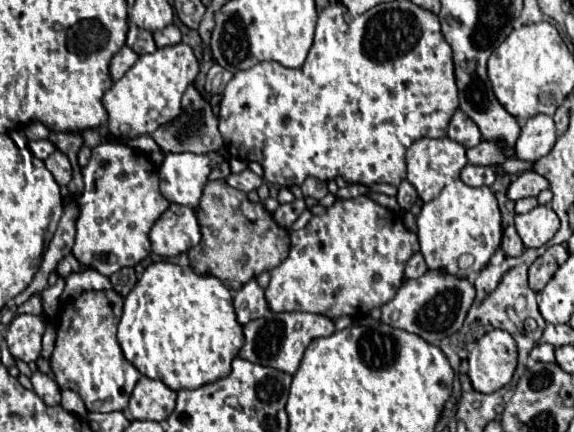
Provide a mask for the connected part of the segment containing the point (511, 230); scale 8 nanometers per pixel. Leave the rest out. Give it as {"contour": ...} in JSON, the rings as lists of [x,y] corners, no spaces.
{"contour":[[[513,225],[505,227],[505,231],[503,231],[503,245],[501,247],[503,247],[505,255],[509,255],[509,257],[517,257],[517,255],[523,253],[523,249],[525,249],[523,241],[517,235],[517,229]]]}

